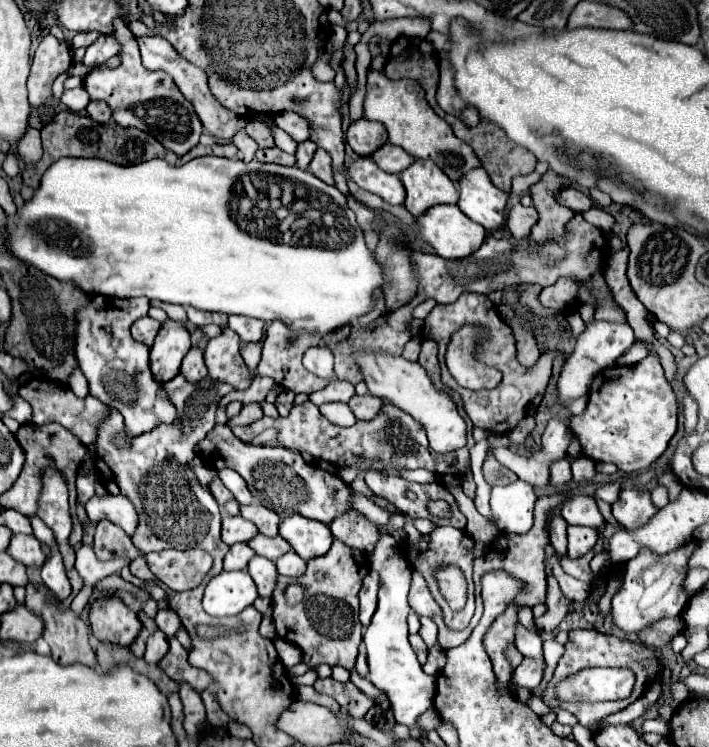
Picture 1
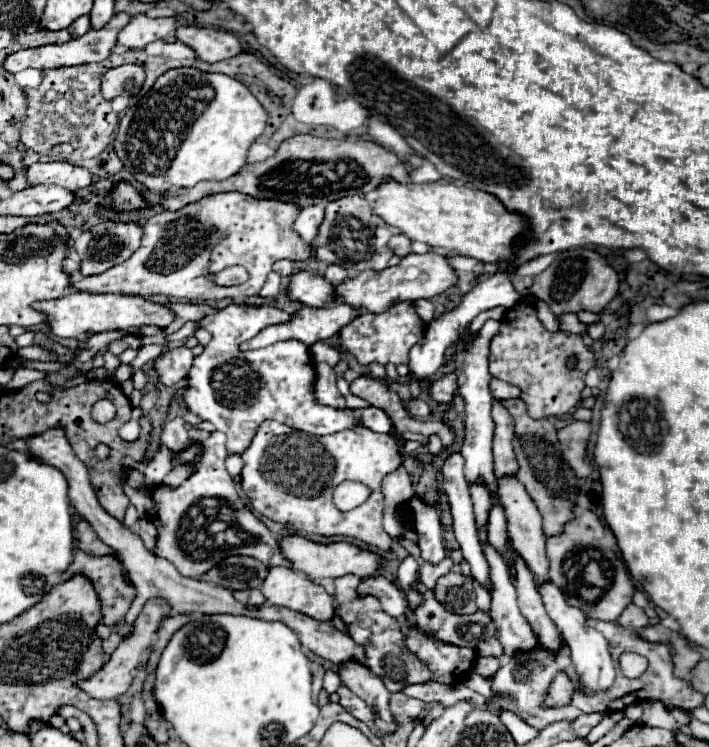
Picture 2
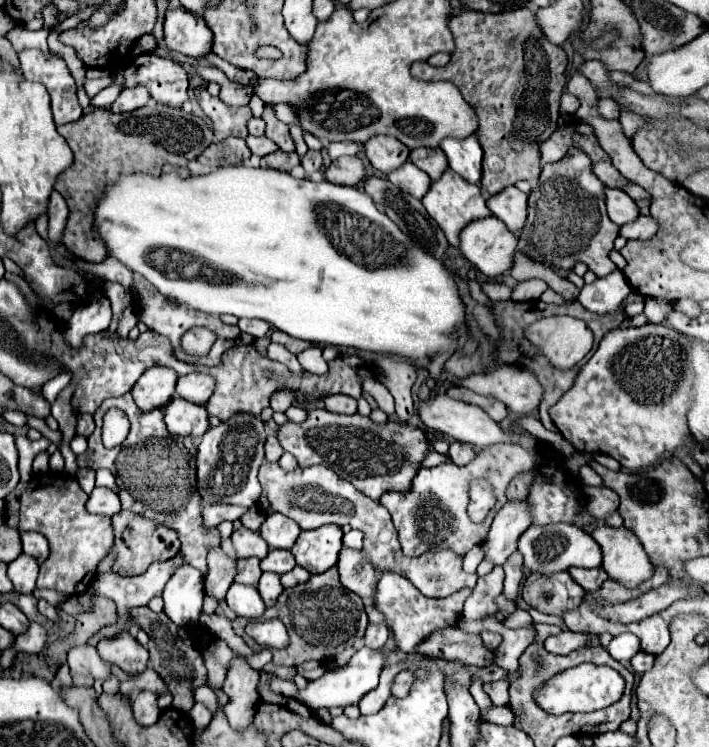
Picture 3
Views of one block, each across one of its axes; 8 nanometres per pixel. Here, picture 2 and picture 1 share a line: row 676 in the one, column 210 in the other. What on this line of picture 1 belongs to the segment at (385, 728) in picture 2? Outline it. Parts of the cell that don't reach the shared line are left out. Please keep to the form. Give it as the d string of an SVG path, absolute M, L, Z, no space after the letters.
M230 328L222 330L218 338L212 338L204 350L204 362L208 378L228 382L234 390L246 390L252 384L248 366L240 356L240 340Z

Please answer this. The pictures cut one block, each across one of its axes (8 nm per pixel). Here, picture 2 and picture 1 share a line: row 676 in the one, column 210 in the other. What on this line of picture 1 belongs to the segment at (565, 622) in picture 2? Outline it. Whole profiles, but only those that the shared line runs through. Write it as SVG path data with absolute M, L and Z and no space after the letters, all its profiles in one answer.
M246 570L220 572L210 578L204 592L204 610L210 616L236 616L258 598L254 580Z

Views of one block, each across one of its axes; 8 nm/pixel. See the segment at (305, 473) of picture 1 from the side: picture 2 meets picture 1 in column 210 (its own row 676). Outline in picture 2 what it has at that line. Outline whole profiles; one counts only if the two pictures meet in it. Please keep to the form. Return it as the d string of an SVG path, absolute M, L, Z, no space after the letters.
M410 628L406 634L408 650L412 650L432 670L432 682L458 684L466 672L474 666L474 648L458 648L438 644L434 638L426 638L418 628Z

